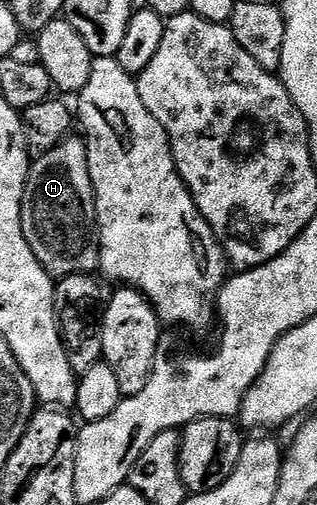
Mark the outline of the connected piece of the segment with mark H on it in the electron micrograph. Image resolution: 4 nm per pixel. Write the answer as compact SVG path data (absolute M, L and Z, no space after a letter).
M83 138L64 139L45 155L31 160L22 205L22 233L30 249L34 249L42 269L46 269L53 280L92 273L99 268L96 198L88 168L88 145Z

